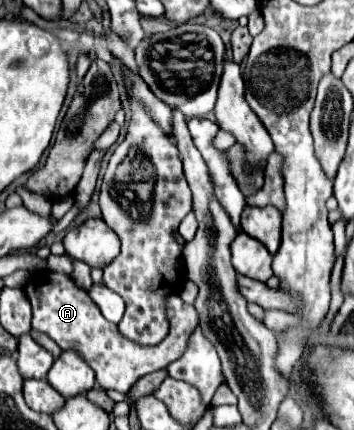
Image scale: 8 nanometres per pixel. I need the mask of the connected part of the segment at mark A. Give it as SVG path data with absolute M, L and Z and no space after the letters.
M40 270L30 276L30 280L24 286L24 292L32 304L32 330L40 330L48 334L62 350L76 350L84 356L88 366L96 372L96 380L104 390L116 390L122 394L128 394L132 386L146 376L148 372L156 372L160 368L166 368L170 362L178 360L184 350L190 332L196 328L198 314L194 306L184 304L178 294L168 298L166 302L166 314L170 318L170 332L168 336L156 344L156 346L140 346L136 342L126 340L116 324L106 322L102 318L98 306L90 302L90 296L86 290L78 288L74 280L68 274Z

